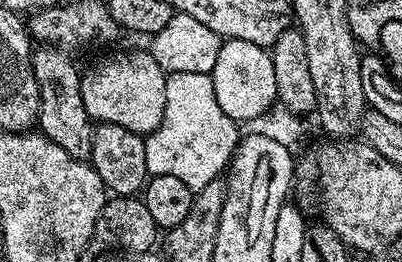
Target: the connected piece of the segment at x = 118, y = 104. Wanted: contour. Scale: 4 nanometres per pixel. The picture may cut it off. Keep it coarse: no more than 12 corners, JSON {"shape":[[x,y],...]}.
{"shape":[[147,49],[85,69],[89,119],[141,136],[163,122],[167,73]]}

